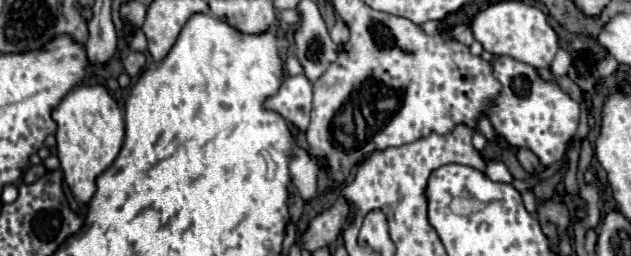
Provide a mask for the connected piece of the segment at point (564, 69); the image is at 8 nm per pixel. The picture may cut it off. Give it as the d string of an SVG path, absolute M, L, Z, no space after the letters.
M560 49L560 51L556 53L556 59L552 61L550 71L552 71L552 75L554 75L556 79L560 79L560 77L564 77L564 75L568 73L570 65L572 65L572 53L568 53L566 49Z

